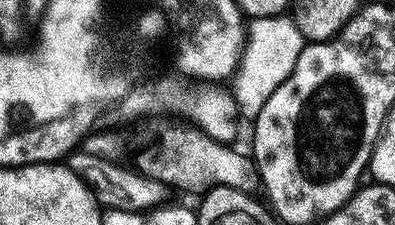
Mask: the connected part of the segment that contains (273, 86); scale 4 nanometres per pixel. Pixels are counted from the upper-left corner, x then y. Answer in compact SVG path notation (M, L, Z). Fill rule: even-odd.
M291 16L254 17L252 25L246 32L244 52L239 67L234 74L234 91L236 107L241 118L255 119L266 107L266 99L278 91L285 79L294 71L294 63L298 63L298 55L305 47L304 36L298 31L295 20Z

